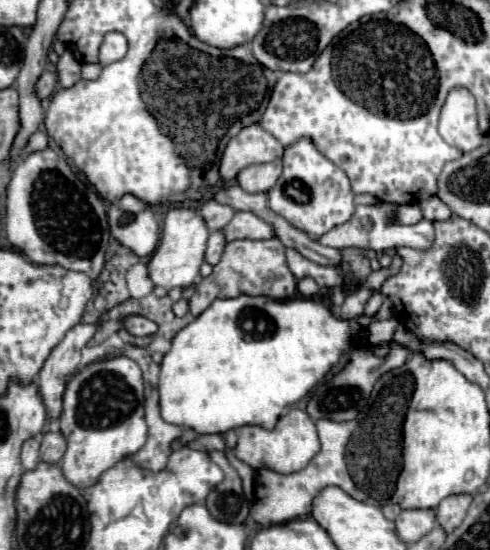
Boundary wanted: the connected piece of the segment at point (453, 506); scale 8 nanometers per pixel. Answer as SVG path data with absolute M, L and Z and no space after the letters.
M453 494L437 506L437 522L447 530L447 534L451 534L451 530L455 530L463 522L471 500L471 494Z

